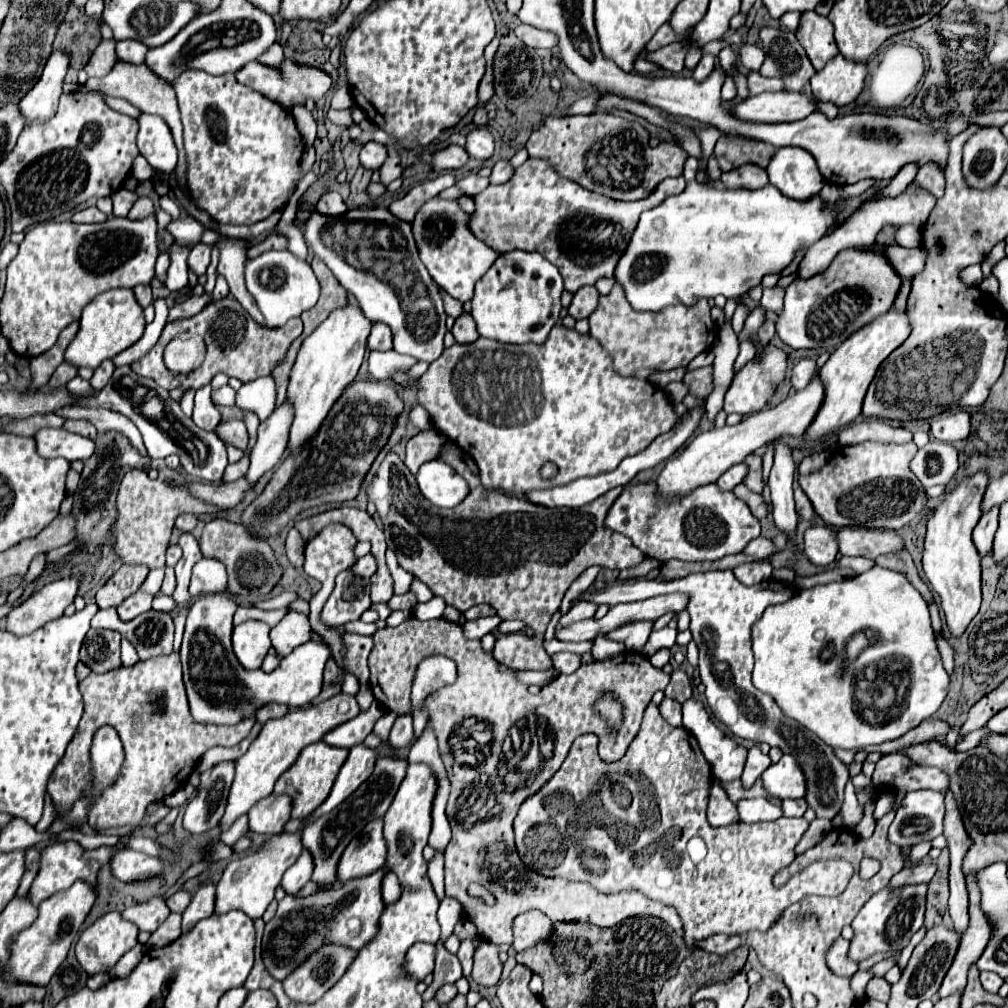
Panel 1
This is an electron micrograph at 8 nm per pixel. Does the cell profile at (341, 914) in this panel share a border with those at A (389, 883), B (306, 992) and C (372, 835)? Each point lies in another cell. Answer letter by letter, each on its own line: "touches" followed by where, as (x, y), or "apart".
A: touches (381, 888)
B: touches (318, 949)
C: touches (364, 876)

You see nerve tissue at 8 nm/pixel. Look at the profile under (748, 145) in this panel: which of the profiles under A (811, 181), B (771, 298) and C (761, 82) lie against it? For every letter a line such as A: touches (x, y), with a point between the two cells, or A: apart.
A: touches (771, 158)
B: apart
C: apart

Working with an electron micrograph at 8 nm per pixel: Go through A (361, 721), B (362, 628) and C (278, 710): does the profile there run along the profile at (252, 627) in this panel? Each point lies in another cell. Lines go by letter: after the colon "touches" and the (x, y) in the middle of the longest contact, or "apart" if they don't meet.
A: apart
B: apart
C: apart

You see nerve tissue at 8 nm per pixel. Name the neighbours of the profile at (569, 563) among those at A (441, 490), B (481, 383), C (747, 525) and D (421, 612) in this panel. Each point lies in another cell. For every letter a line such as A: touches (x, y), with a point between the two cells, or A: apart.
A: touches (435, 504)
B: touches (497, 489)
C: touches (619, 532)
D: touches (442, 599)

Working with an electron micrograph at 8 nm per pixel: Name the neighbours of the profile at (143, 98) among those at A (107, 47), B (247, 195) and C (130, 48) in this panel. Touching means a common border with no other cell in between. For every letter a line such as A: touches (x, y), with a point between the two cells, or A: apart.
A: touches (104, 75)
B: touches (182, 134)
C: touches (130, 62)

